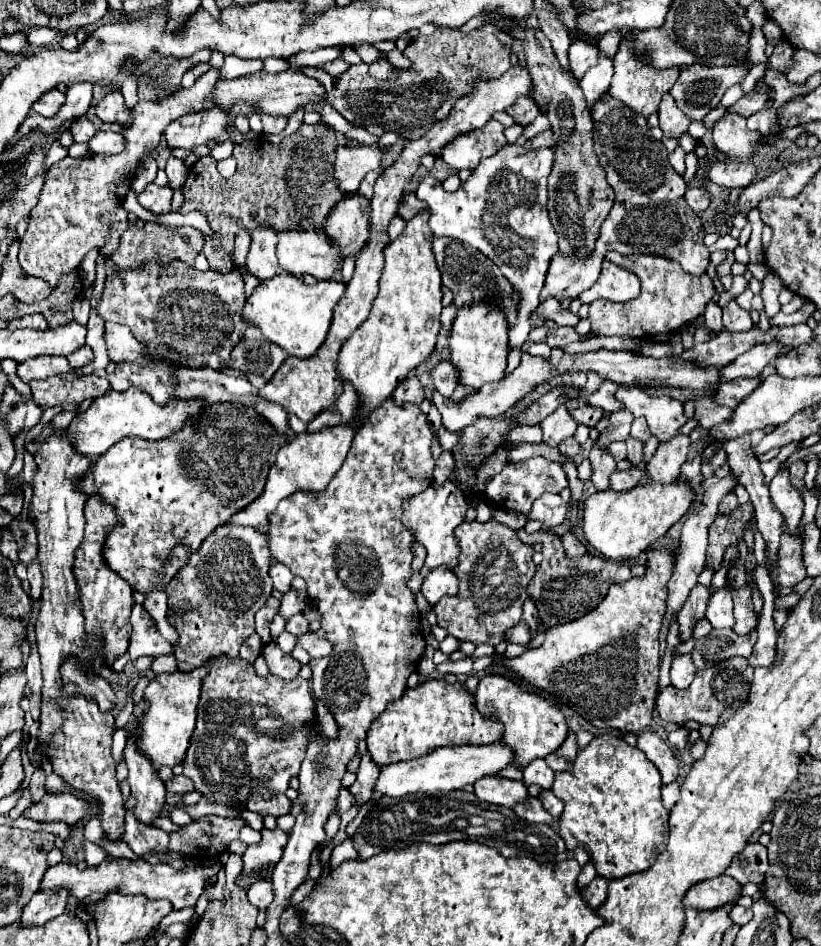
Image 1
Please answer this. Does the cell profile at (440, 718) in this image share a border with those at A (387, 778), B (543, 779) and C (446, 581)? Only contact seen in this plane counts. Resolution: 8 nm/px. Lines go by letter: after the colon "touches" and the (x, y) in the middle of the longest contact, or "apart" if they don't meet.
A: touches (437, 749)
B: apart
C: apart

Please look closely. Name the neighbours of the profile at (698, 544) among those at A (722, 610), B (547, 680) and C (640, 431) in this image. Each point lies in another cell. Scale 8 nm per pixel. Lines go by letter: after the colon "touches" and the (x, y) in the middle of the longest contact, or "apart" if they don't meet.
A: apart
B: touches (667, 584)
C: apart

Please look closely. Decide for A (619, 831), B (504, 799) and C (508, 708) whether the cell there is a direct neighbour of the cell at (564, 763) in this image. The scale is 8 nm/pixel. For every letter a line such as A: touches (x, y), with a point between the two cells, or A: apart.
A: touches (571, 766)
B: apart
C: touches (559, 746)

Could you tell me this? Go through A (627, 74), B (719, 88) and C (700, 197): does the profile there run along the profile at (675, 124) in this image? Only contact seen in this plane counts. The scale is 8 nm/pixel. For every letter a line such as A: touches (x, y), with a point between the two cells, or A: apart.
A: touches (660, 101)
B: touches (678, 107)
C: apart

